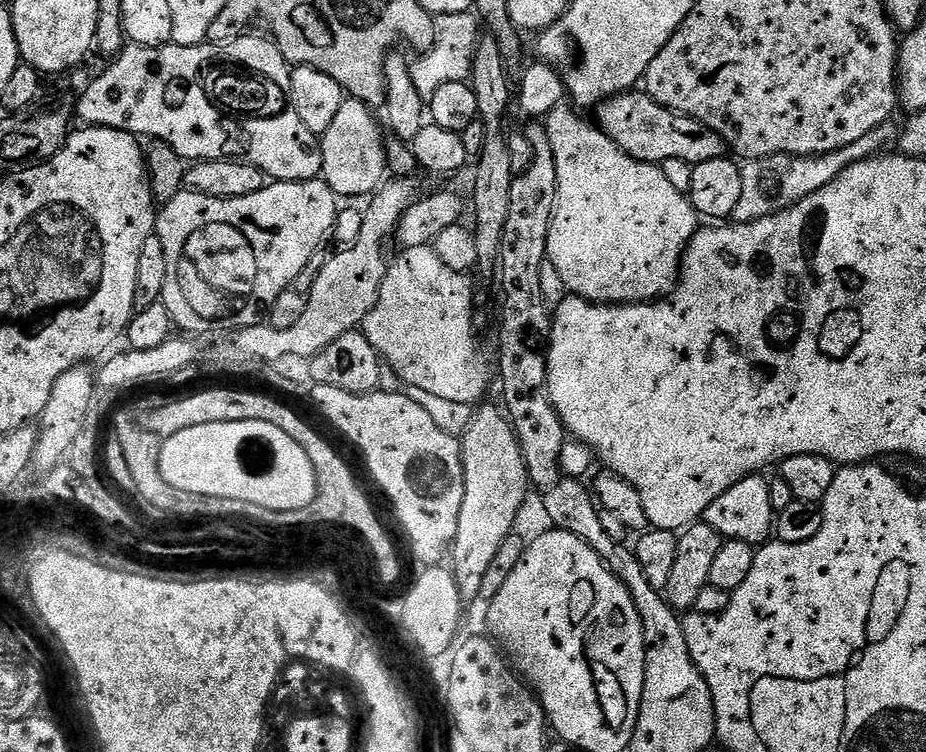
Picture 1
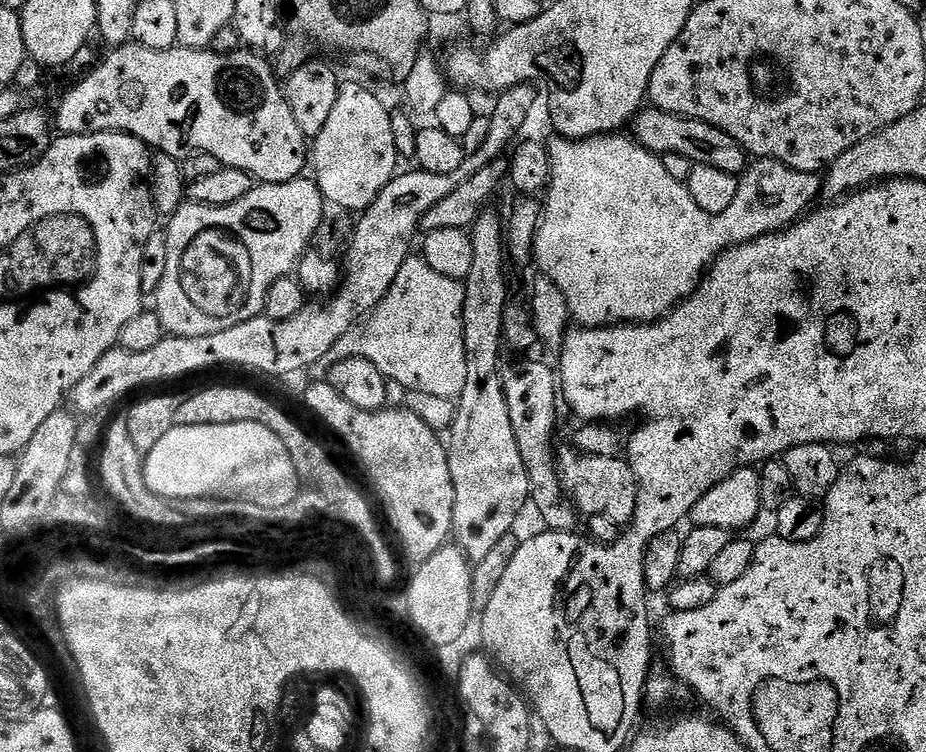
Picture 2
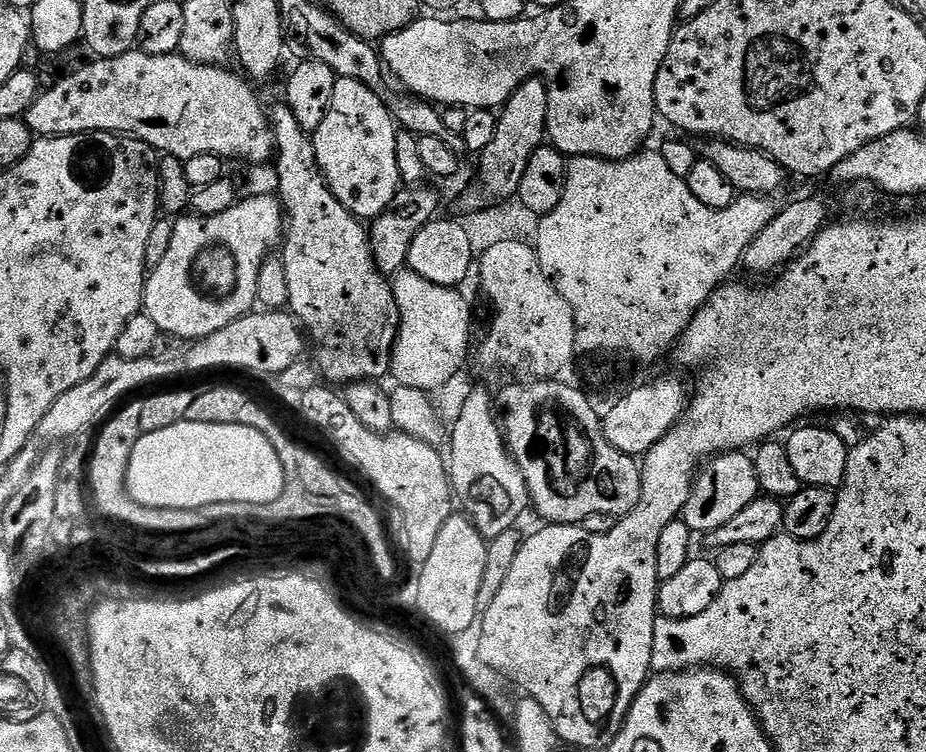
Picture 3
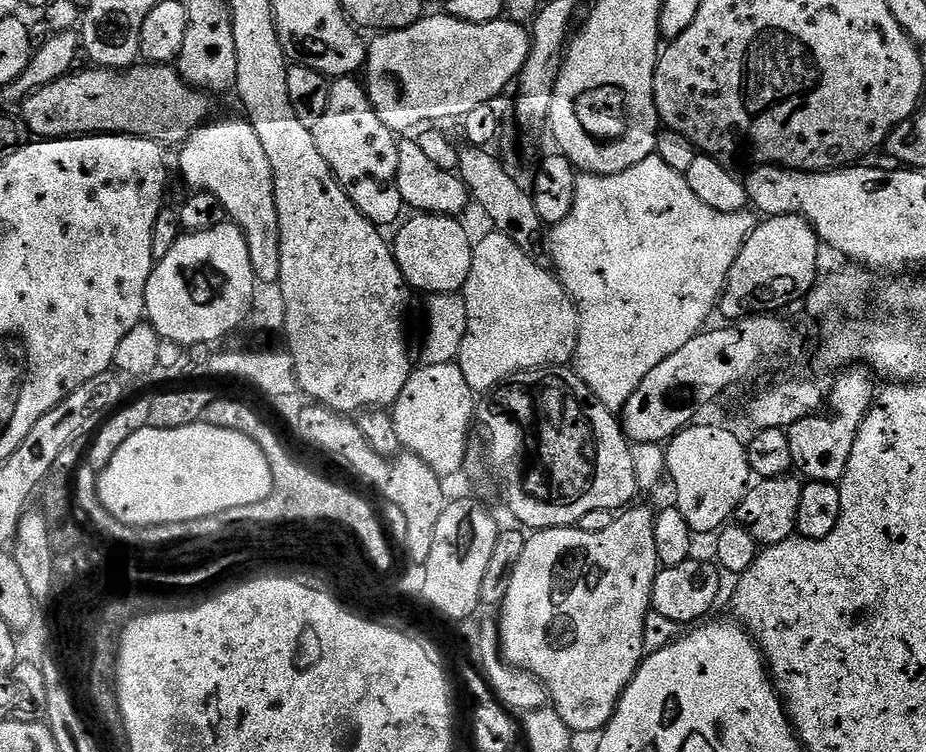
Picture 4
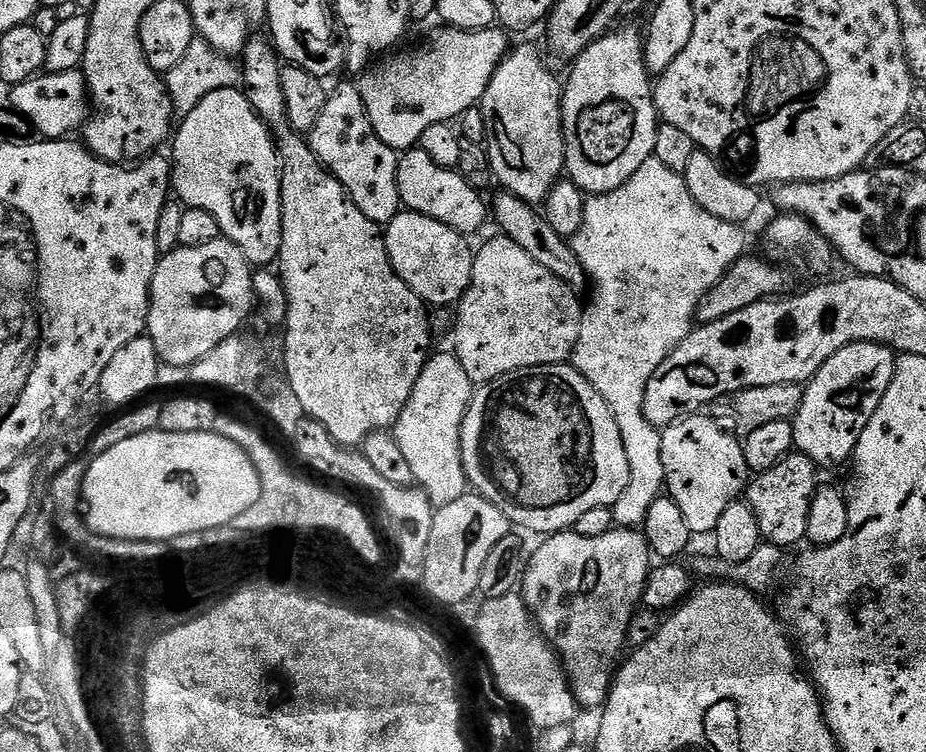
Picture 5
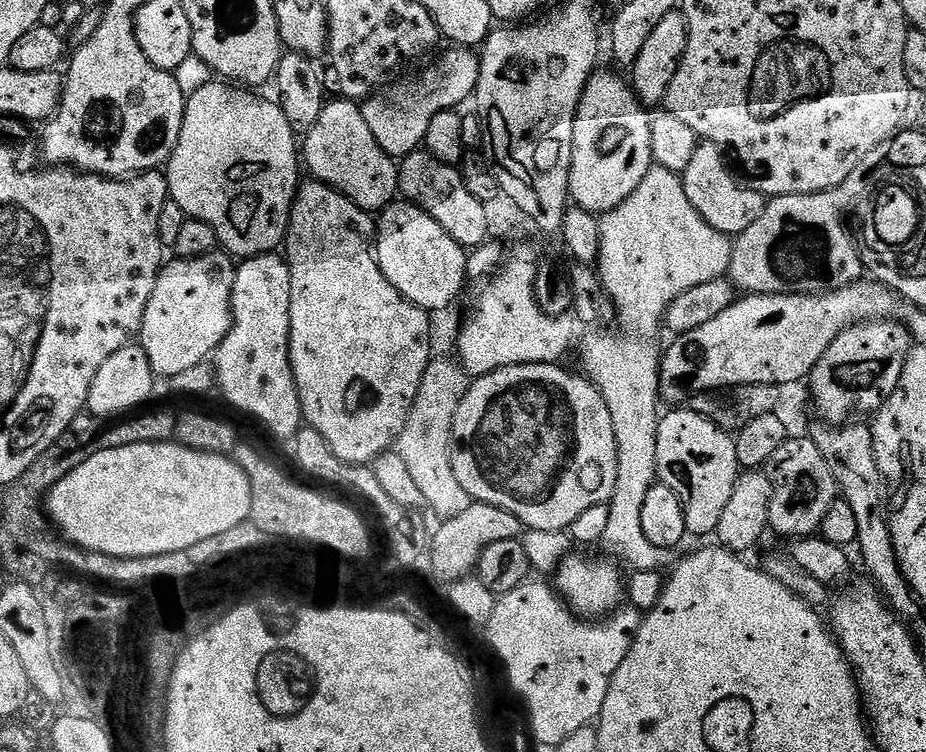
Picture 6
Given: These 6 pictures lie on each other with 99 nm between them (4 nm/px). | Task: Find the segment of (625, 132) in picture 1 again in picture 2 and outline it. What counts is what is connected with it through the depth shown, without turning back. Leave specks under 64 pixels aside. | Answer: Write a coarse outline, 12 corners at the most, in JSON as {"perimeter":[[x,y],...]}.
{"perimeter":[[645,107],[636,143],[739,177],[749,153],[726,130]]}

